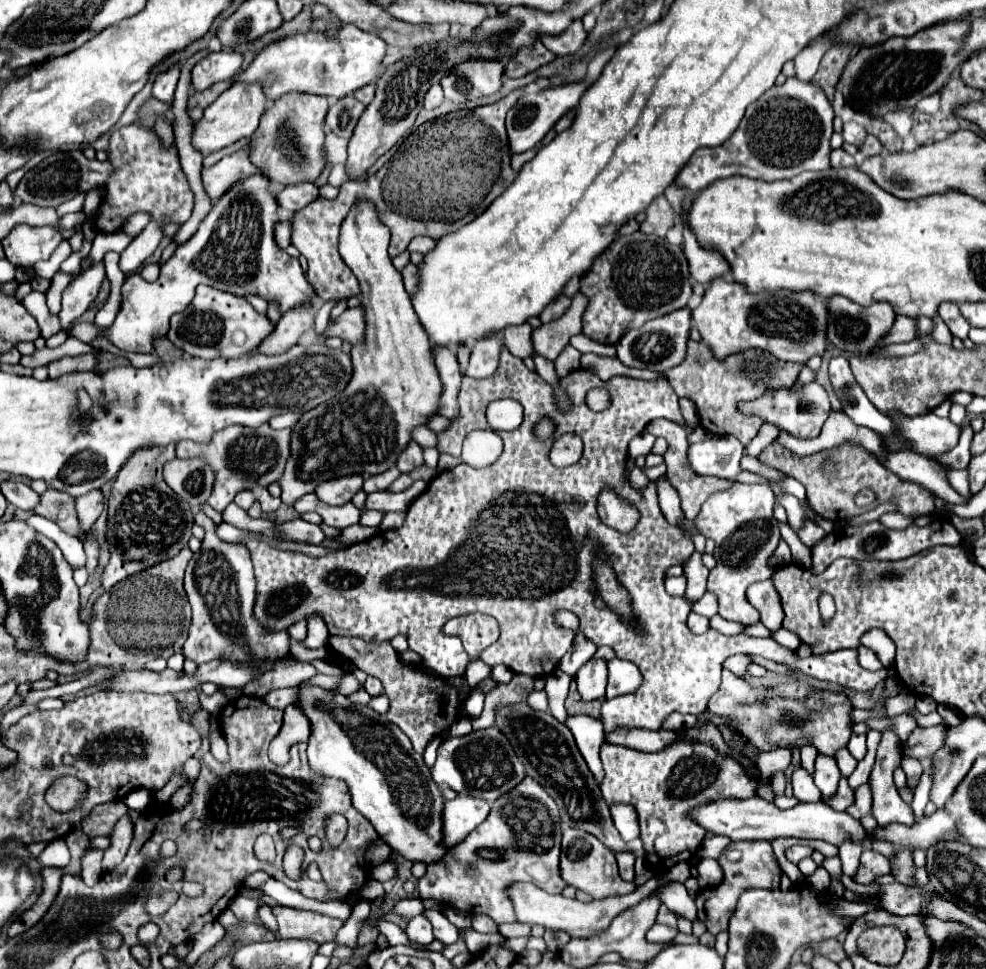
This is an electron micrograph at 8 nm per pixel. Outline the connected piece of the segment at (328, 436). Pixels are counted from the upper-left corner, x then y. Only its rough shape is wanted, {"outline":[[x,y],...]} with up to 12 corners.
{"outline":[[371,202],[341,226],[367,338],[293,428],[281,500],[381,474],[441,380]]}

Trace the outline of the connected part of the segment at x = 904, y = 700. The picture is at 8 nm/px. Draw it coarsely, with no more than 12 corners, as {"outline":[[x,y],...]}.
{"outline":[[897,694],[885,702],[889,718],[915,708],[915,696]]}

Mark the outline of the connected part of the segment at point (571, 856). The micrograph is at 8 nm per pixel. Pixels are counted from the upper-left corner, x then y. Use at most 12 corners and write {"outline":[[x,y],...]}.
{"outline":[[563,832],[561,878],[593,898],[631,894],[615,854],[595,836]]}

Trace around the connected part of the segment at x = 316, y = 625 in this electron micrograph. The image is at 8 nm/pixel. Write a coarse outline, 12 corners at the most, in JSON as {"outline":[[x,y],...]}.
{"outline":[[321,614],[307,622],[307,648],[321,648],[327,642],[327,624]]}

